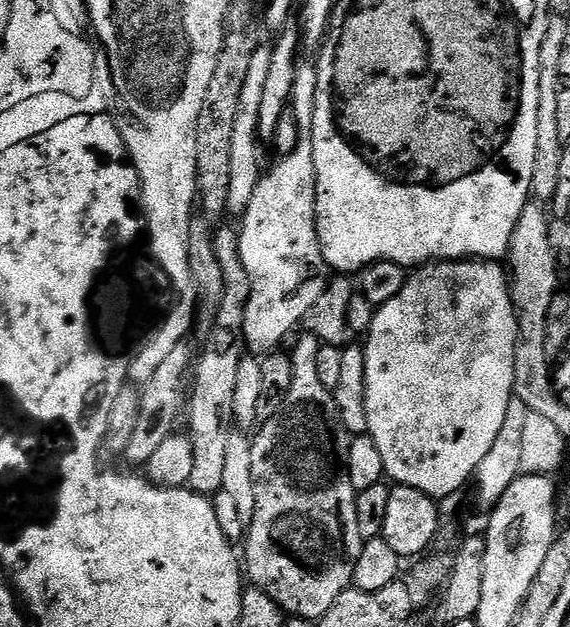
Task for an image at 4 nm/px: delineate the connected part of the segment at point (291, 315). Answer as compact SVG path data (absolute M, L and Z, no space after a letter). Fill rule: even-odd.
M290 97L288 108L294 111L297 125L296 149L263 174L243 213L239 228L238 257L249 283L242 339L254 355L269 355L290 331L307 318L316 295L299 295L310 275L310 260L321 252L315 227L315 149L312 147L312 122L315 99L302 103Z

